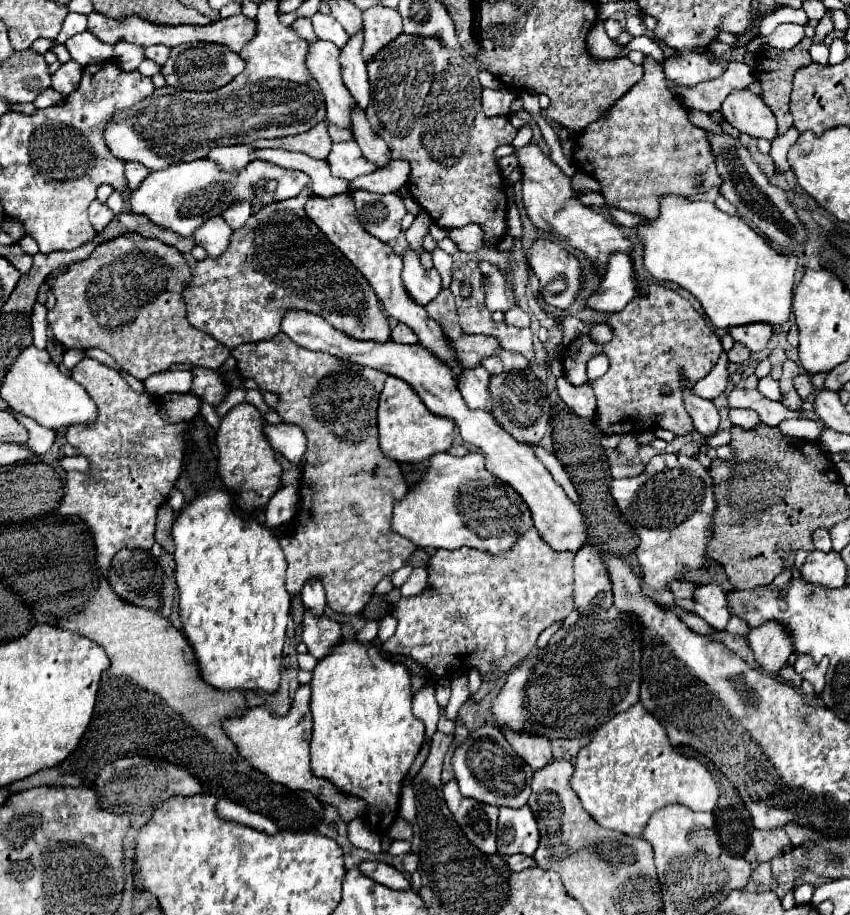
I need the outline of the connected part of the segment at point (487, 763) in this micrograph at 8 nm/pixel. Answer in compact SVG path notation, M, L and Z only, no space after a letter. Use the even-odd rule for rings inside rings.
M480 726L476 728L466 742L462 742L454 754L452 754L452 770L458 780L460 792L468 798L494 804L494 806L508 806L508 808L520 808L528 802L530 796L530 780L532 780L532 768L516 756L512 746L506 742L504 734L492 726Z

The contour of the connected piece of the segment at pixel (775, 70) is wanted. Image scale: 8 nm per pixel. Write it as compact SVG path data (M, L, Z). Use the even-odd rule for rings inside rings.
M824 16L824 20L820 20L820 24L816 26L816 36L814 38L804 38L800 44L796 44L794 48L790 50L780 50L780 48L768 48L768 50L762 50L756 54L756 80L760 82L760 88L762 88L762 100L770 106L770 110L774 112L776 120L778 120L778 136L782 136L788 128L792 128L792 114L788 110L788 102L790 102L790 92L792 92L792 76L798 68L802 66L808 66L812 62L810 54L808 54L808 48L810 44L816 40L816 42L822 42L826 38L826 34L830 34L834 30L834 24L832 24L832 18L830 16Z

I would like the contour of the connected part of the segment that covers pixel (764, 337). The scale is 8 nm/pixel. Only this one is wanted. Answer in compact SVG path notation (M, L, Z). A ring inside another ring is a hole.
M756 322L756 324L746 324L746 326L736 326L730 330L730 336L736 342L742 342L744 346L748 346L752 352L758 352L762 348L766 348L768 340L772 334L772 326L764 324L764 322Z

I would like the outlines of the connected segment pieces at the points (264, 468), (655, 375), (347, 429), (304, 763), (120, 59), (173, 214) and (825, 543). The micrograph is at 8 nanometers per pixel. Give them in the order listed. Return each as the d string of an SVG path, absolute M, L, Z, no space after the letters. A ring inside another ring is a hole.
M248 402L234 406L220 422L216 444L220 450L218 454L220 478L236 494L238 504L244 510L264 508L270 496L280 488L282 466L276 462L276 452L264 434L262 412L254 404L248 404Z
M648 284L646 294L640 292L636 300L608 320L608 326L612 326L614 338L606 346L592 344L588 338L578 338L564 350L564 376L574 386L590 382L586 378L590 352L602 352L610 360L608 372L590 382L598 400L596 426L604 434L640 432L652 428L652 424L674 434L692 432L692 418L682 406L678 378L682 372L688 384L696 384L708 376L722 352L720 338L686 298L658 284Z
M278 332L272 340L242 344L232 350L232 358L240 364L242 380L254 380L258 388L276 392L280 404L276 406L282 422L298 424L308 438L308 452L304 456L302 484L300 484L300 512L296 532L288 538L280 538L280 546L286 554L286 588L290 594L300 594L300 588L308 576L322 580L328 596L328 604L336 612L358 614L370 600L376 584L384 574L390 574L406 564L416 546L396 534L391 528L394 502L406 496L404 476L394 460L388 460L378 446L376 432L376 408L378 396L388 378L384 372L340 360L326 352L310 352L292 342L284 332Z
M310 684L298 688L298 694L286 716L268 712L264 706L250 708L242 718L224 722L226 734L236 744L242 758L248 758L250 764L270 776L270 780L284 784L292 790L310 790L320 802L332 804L338 808L342 820L350 822L354 818L364 818L368 806L362 798L346 796L330 780L316 776L310 770L310 738L312 738L312 714L310 714Z
M120 42L114 46L114 60L120 64L124 70L136 70L144 60L144 46L130 44L130 42Z
M198 158L192 162L180 162L166 170L150 172L150 176L132 192L130 196L130 210L134 214L144 214L154 224L174 230L180 236L190 236L196 228L200 228L206 220L214 216L222 216L228 206L236 202L254 202L260 200L266 192L258 186L260 180L274 180L274 200L284 200L298 196L304 186L310 186L308 174L300 170L286 170L266 160L252 160L246 168L238 174L224 172L216 162L208 158Z
M824 528L816 530L812 534L812 540L814 540L814 546L818 550L824 550L824 552L830 552L832 550L832 542L830 542L830 532L828 530L824 530Z

